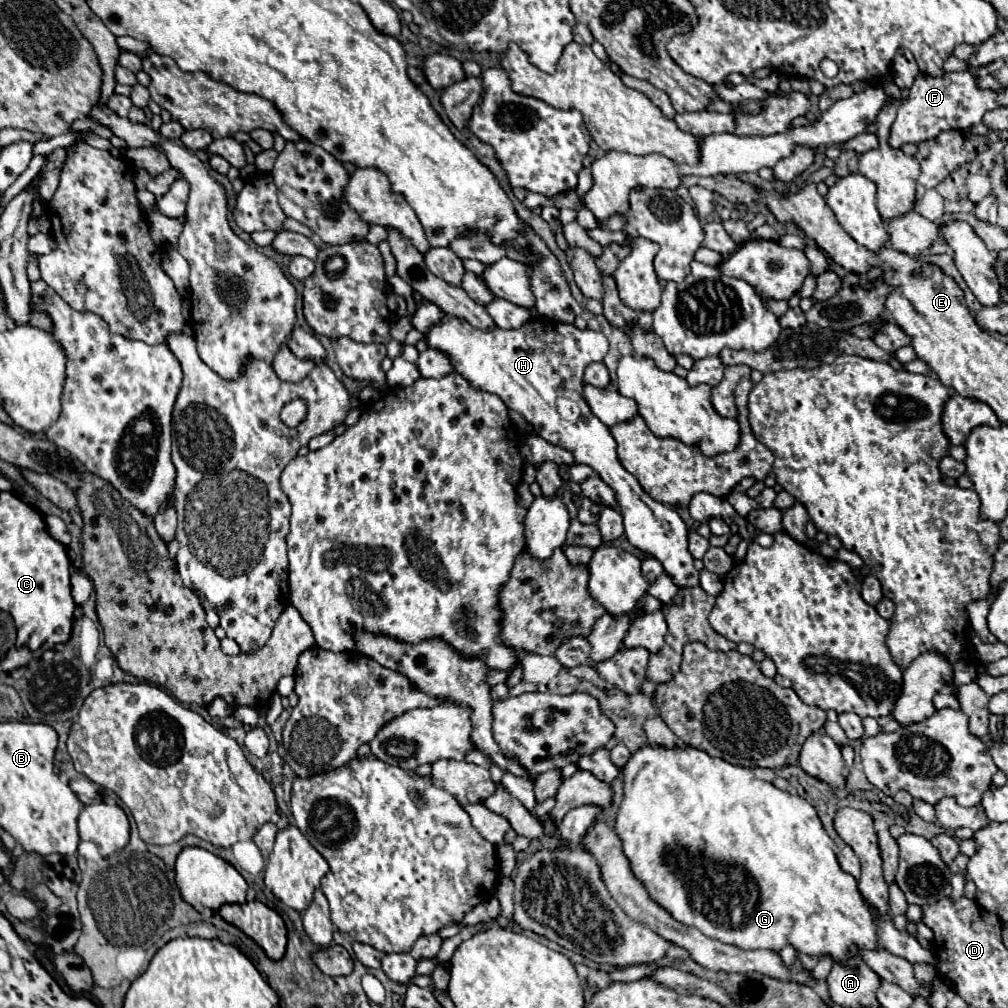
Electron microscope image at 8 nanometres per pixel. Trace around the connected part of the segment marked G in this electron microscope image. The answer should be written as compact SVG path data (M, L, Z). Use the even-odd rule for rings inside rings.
M651 745L651 751L635 751L629 761L623 765L623 801L619 805L617 811L617 821L615 821L615 833L619 835L621 843L623 843L623 853L631 863L631 871L633 875L647 887L647 891L651 893L651 897L663 907L667 909L679 923L691 925L695 929L699 929L703 935L723 941L723 943L731 943L737 945L741 949L771 949L771 951L781 951L785 945L793 945L797 947L797 951L807 953L807 955L831 955L835 961L845 959L845 957L853 957L855 955L855 945L859 949L877 949L877 937L875 937L875 923L873 923L873 915L875 911L863 901L859 889L857 889L857 881L843 873L837 857L835 857L835 843L833 839L827 835L827 831L823 829L823 823L819 821L819 815L815 811L815 807L809 801L803 801L803 797L799 795L791 795L789 791L781 791L777 789L773 783L761 781L755 777L755 773L747 767L737 767L731 765L723 759L711 757L709 753L705 753L703 749L695 749L689 745L683 747L663 747L663 745ZM681 847L687 853L691 853L691 857L703 857L703 861L713 861L715 863L715 875L713 875L713 893L707 891L699 891L699 899L689 899L689 891L691 891L691 881L683 881L679 869L675 869L675 849ZM709 895L717 897L717 911L715 915L707 915L709 909Z

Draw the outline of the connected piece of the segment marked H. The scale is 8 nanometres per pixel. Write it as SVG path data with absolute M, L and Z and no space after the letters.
M447 317L447 321L435 325L425 339L429 341L431 347L443 351L457 373L461 373L471 385L475 385L481 391L489 391L495 393L503 399L503 403L521 413L537 431L539 437L543 437L545 441L559 445L559 447L567 447L573 451L575 461L577 463L585 463L589 467L593 467L599 477L615 489L617 493L617 503L619 503L619 511L623 515L623 523L625 523L625 535L629 539L631 545L635 545L637 549L653 555L655 559L661 561L661 565L665 567L665 571L673 577L675 585L679 587L695 587L699 585L699 571L693 567L693 557L687 551L687 527L683 523L683 519L677 515L675 509L665 507L663 503L651 499L639 485L639 481L627 473L623 469L623 465L617 459L617 443L611 437L607 425L603 425L589 409L585 399L581 397L583 391L583 373L587 369L587 365L591 365L593 361L603 361L605 353L607 353L607 339L591 329L577 329L575 325L569 323L555 323L551 319L533 319L527 321L525 325L521 325L519 329L479 329L473 325L467 325L467 321L457 319L457 317Z

